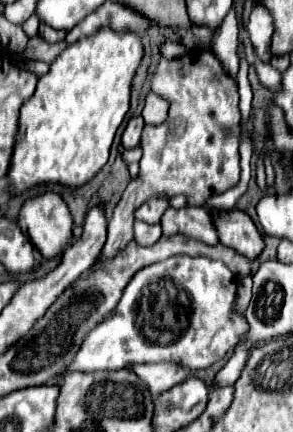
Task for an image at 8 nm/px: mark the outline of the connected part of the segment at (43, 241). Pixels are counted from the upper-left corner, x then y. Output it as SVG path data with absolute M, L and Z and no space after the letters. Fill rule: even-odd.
M45 191L25 199L17 223L45 259L61 253L71 237L73 227L71 213L61 195L55 191Z

